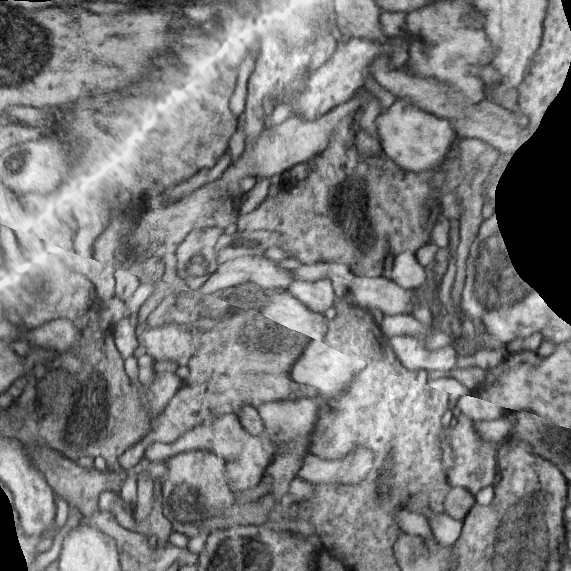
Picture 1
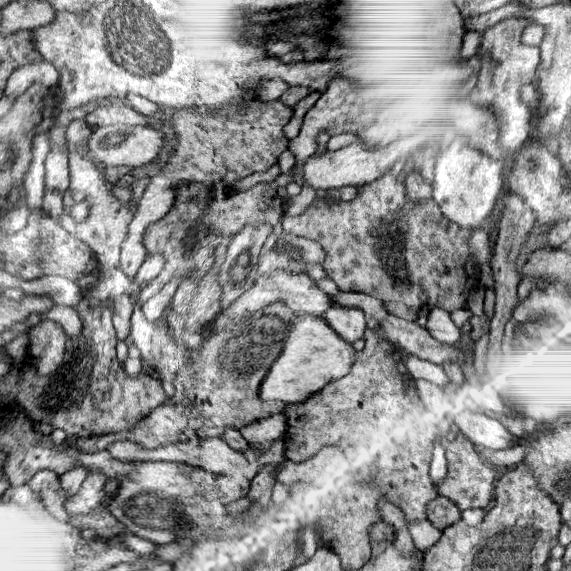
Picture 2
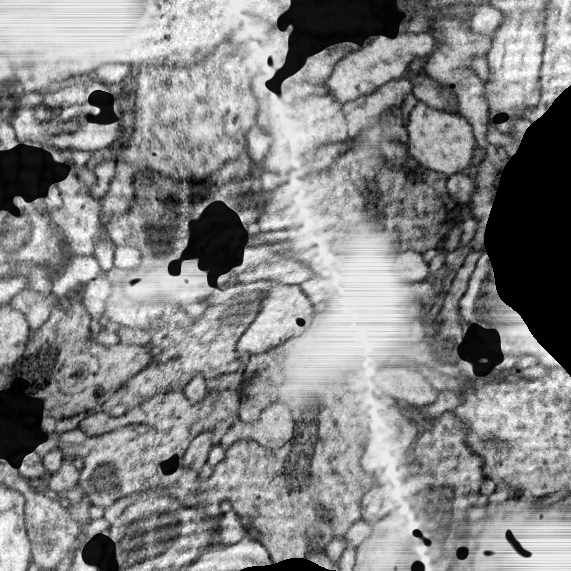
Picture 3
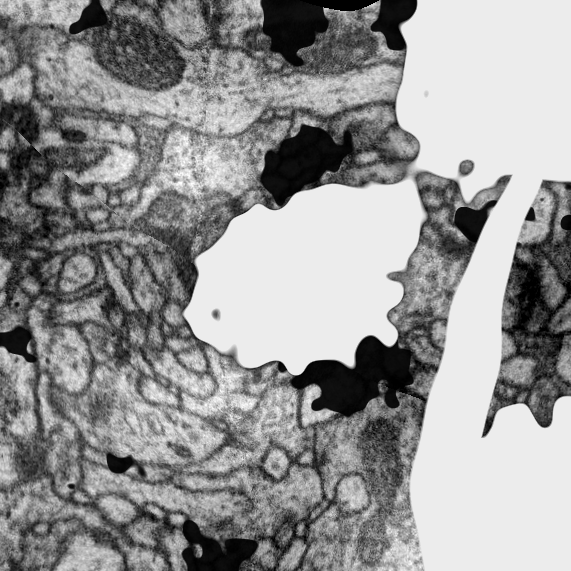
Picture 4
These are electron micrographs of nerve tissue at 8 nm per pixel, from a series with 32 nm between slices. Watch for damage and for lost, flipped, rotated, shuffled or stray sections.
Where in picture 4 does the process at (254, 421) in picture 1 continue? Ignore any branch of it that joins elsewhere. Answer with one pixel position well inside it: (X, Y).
(278, 462)

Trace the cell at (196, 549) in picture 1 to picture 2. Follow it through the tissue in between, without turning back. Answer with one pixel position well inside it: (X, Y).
(170, 552)

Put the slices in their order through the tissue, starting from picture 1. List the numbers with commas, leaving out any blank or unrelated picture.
1, 2, 3, 4

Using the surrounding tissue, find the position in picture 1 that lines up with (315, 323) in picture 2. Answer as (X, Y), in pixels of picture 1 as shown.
(283, 294)

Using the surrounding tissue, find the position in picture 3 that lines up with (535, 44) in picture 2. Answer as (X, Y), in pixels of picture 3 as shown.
(489, 31)

